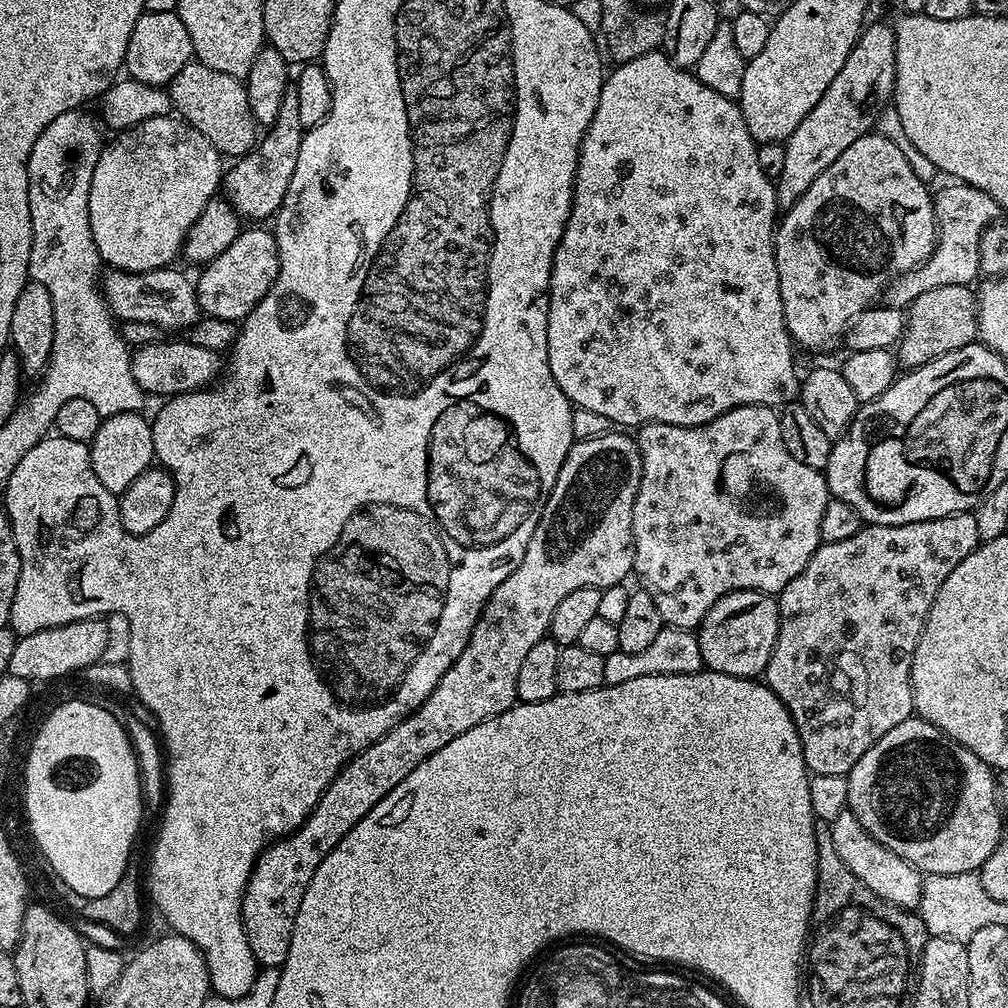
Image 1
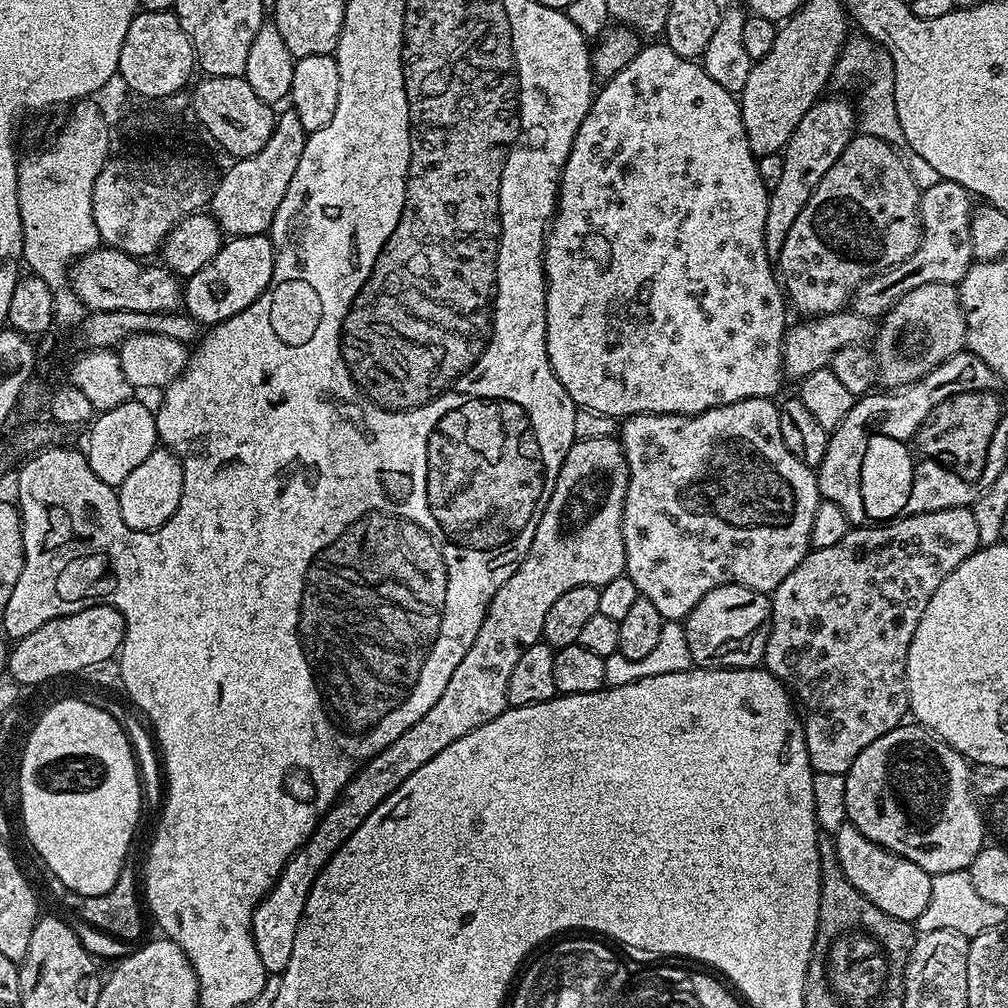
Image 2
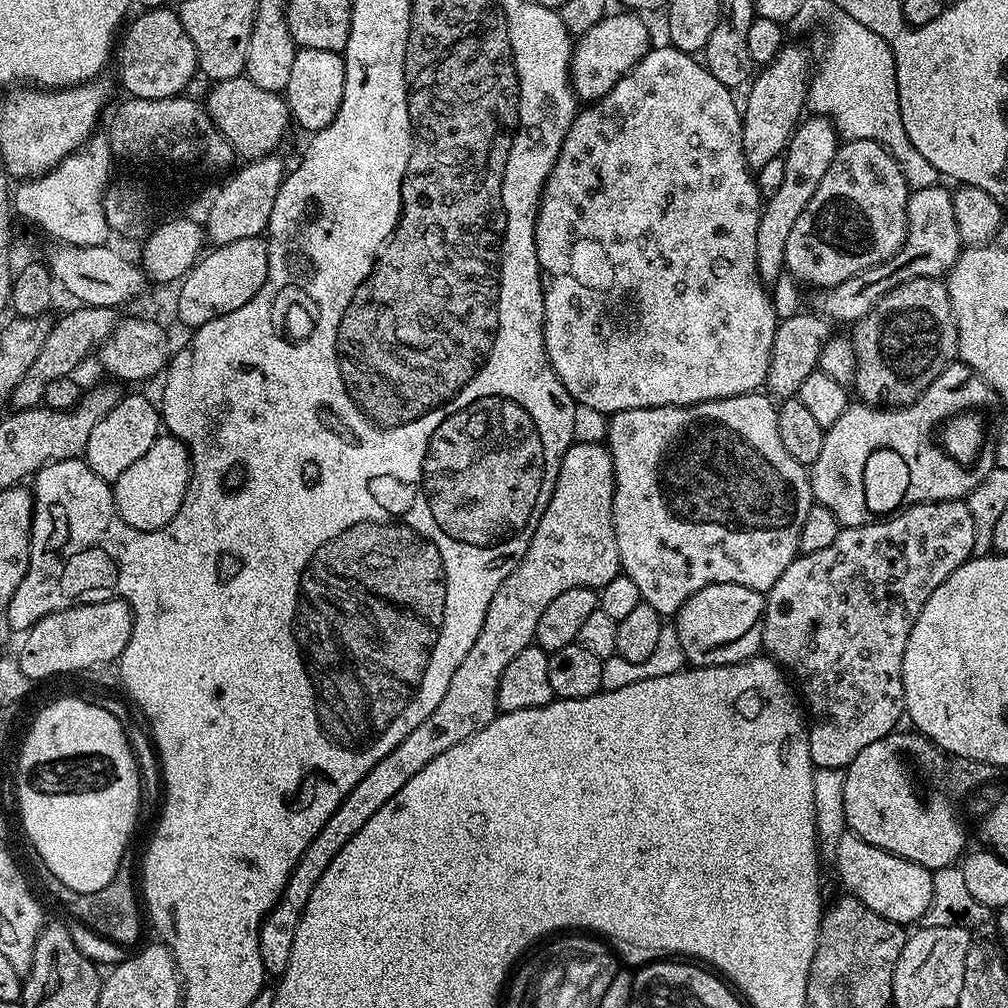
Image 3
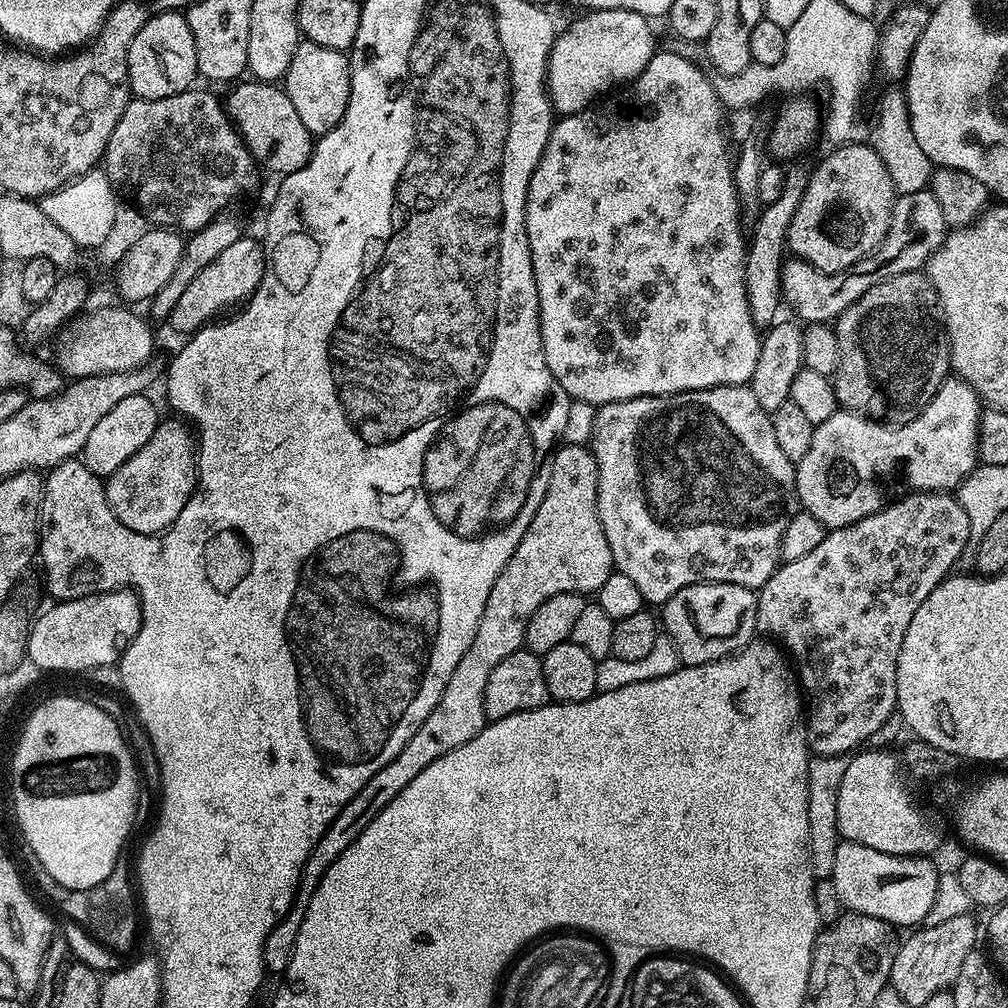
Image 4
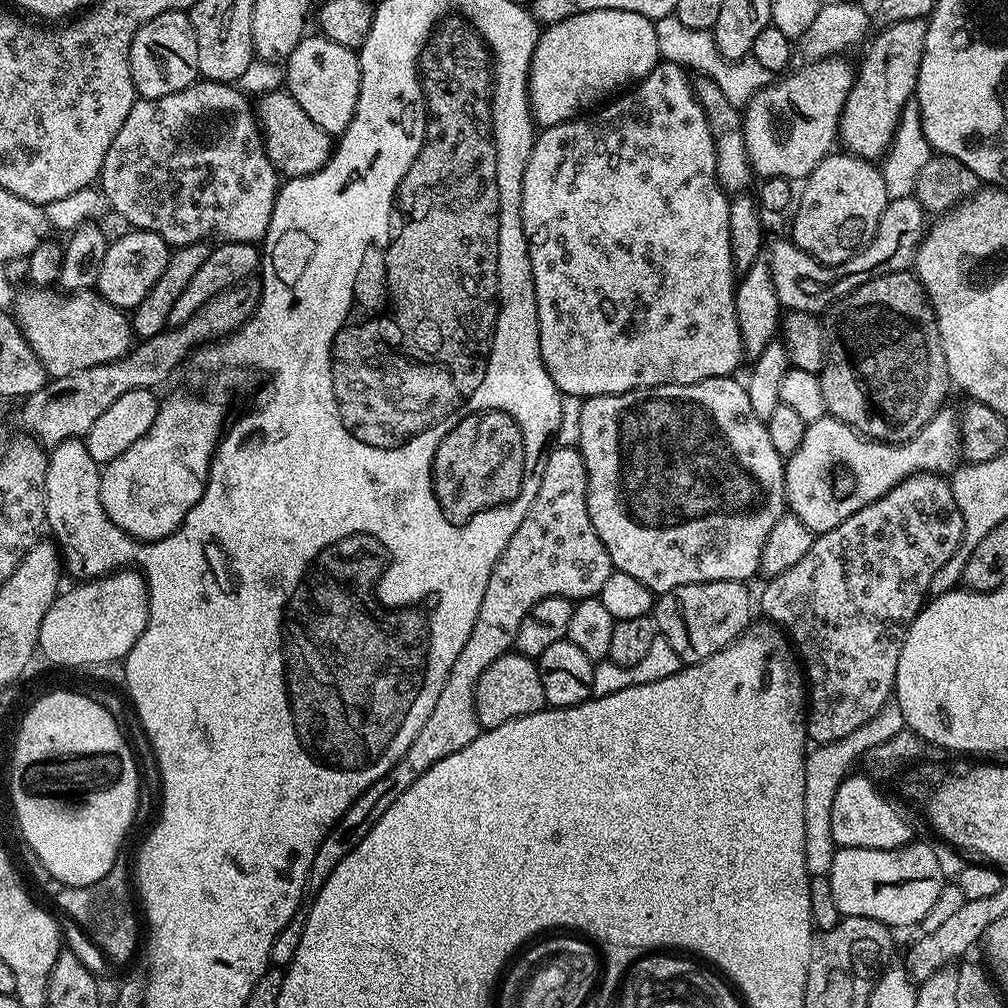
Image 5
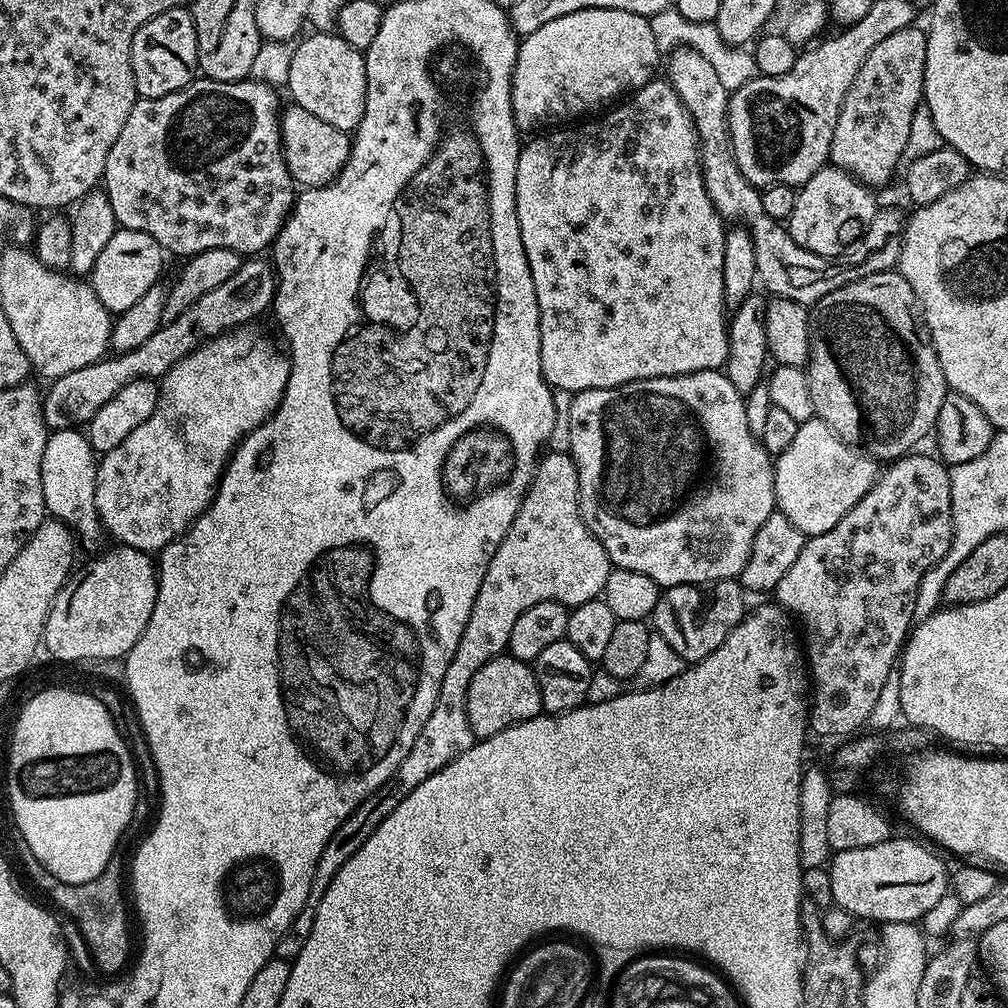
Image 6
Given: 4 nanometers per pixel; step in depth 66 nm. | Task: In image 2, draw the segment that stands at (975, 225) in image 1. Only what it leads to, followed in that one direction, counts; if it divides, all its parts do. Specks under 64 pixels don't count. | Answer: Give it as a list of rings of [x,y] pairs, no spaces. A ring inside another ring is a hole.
[[[938,181],[934,186],[920,193],[920,245],[910,258],[893,268],[871,276],[867,282],[858,285],[850,301],[851,311],[869,318],[883,318],[888,311],[910,290],[926,286],[930,282],[959,285],[974,263],[970,226],[974,211],[974,197],[958,182]]]

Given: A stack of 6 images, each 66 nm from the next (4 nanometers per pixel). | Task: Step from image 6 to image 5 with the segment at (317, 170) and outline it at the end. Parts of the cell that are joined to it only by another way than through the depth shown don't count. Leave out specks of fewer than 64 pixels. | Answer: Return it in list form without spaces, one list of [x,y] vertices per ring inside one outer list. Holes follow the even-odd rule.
[[[287,90],[265,92],[261,95],[255,101],[254,115],[262,129],[264,152],[281,177],[291,178],[314,174],[325,162],[332,158],[333,137],[329,136],[326,130],[322,130],[322,126],[318,126],[318,122],[313,122],[307,117],[306,110],[302,110],[302,106],[298,106],[298,102],[294,102],[294,98]]]

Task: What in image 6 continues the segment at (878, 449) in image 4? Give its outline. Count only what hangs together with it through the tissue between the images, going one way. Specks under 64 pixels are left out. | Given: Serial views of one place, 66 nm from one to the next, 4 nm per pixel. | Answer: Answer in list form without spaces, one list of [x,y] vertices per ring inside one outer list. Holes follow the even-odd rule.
[[[818,419],[807,420],[801,424],[798,434],[794,434],[794,442],[786,446],[774,460],[774,494],[776,495],[776,507],[798,530],[804,532],[805,537],[826,534],[826,530],[834,530],[854,506],[858,506],[860,499],[874,486],[878,475],[878,464],[873,457],[865,454],[859,447],[845,444],[839,440],[826,426],[826,422]]]

